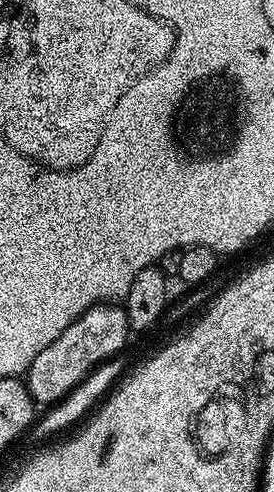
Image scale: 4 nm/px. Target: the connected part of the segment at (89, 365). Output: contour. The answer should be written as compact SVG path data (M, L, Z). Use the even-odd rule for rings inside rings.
M97 303L89 307L81 317L72 321L48 349L37 355L36 361L26 370L24 382L30 391L35 404L53 405L61 402L74 387L85 381L99 364L121 356L126 342L132 338L130 322L126 316L126 308L114 303Z

